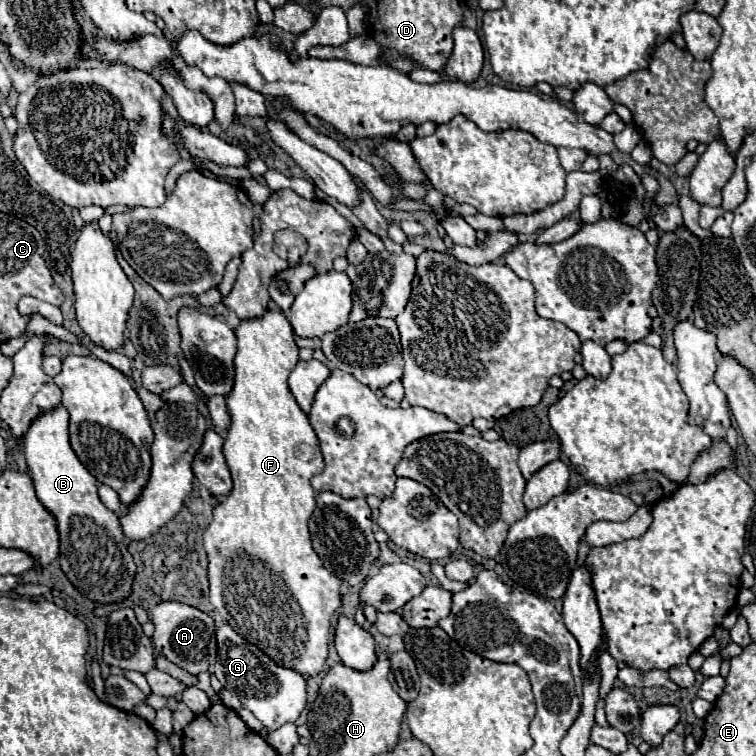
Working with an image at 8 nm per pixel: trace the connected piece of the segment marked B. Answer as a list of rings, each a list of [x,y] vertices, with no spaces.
[[[59,404],[51,412],[41,412],[23,436],[23,454],[41,504],[55,514],[61,534],[61,570],[73,586],[95,602],[123,600],[133,584],[135,564],[123,542],[119,518],[105,508],[97,496],[97,480],[83,468],[69,444],[67,408]]]

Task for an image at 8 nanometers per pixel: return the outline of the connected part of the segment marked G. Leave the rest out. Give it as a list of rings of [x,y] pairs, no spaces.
[[[229,624],[217,628],[217,662],[213,666],[213,674],[223,684],[225,690],[235,692],[245,708],[249,708],[257,720],[265,724],[269,730],[277,730],[287,722],[295,722],[301,710],[307,704],[307,682],[301,672],[293,668],[283,668],[275,664],[265,652],[261,652],[255,644],[241,638]]]

